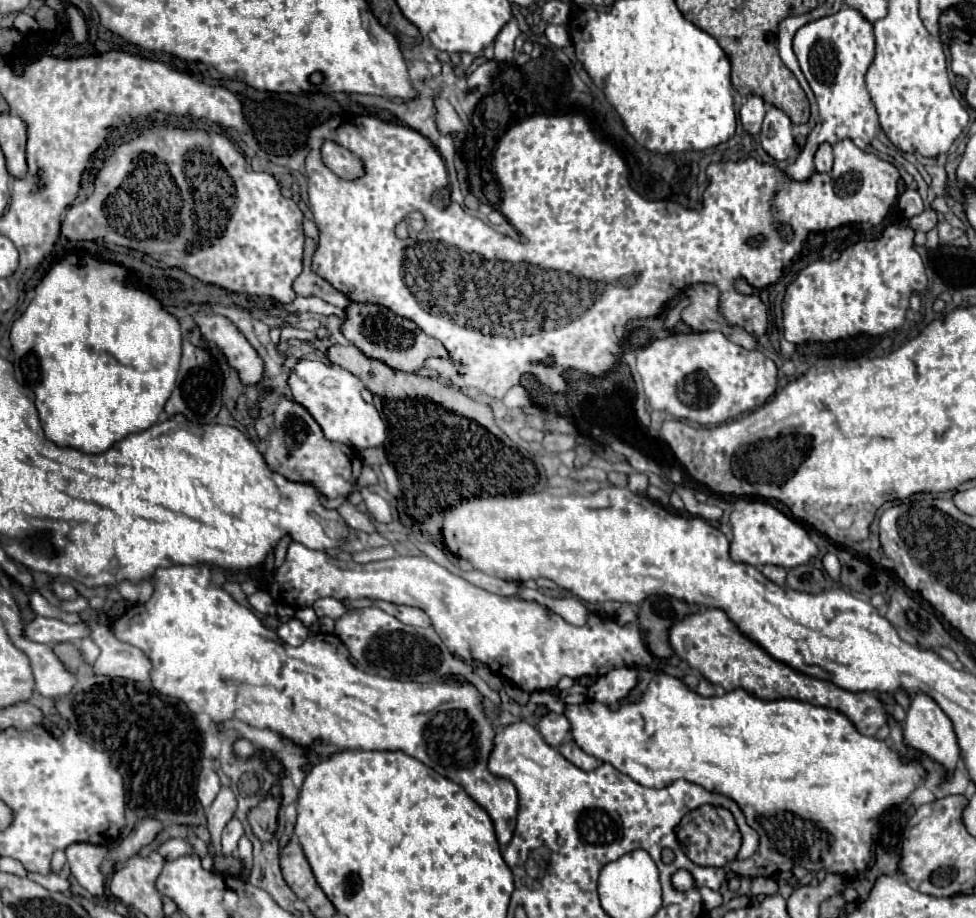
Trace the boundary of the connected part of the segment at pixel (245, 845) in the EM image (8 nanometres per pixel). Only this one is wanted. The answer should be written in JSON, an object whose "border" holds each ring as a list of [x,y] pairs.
{"border":[[[247,835],[241,837],[237,855],[239,855],[239,857],[243,859],[243,863],[245,863],[245,877],[247,877],[247,875],[249,875],[249,869],[251,869],[251,841],[247,839]]]}

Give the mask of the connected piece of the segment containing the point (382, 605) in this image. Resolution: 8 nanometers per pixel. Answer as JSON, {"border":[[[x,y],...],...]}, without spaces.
{"border":[[[373,601],[379,609],[383,609],[385,613],[397,617],[401,623],[405,625],[415,625],[415,627],[429,627],[431,619],[427,617],[427,613],[423,613],[417,607],[407,607],[407,605],[395,605],[395,603],[387,603],[387,601]]]}

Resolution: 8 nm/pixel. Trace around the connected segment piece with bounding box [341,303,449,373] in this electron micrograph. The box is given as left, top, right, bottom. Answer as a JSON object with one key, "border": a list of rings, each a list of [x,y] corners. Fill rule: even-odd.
{"border":[[[349,303],[347,311],[349,311],[349,319],[341,327],[343,335],[349,341],[353,341],[367,357],[379,359],[379,361],[387,363],[393,369],[415,373],[415,371],[423,369],[423,363],[429,357],[443,357],[443,359],[449,357],[449,353],[445,351],[441,341],[429,337],[413,321],[391,313],[387,307]]]}

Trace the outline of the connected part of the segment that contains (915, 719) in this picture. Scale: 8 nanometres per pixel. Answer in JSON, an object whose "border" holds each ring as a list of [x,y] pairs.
{"border":[[[917,691],[911,699],[911,707],[907,711],[905,717],[905,743],[923,751],[925,755],[937,759],[939,763],[943,763],[949,771],[953,771],[953,767],[959,761],[959,743],[953,731],[953,723],[951,719],[943,713],[943,709],[923,691]]]}

